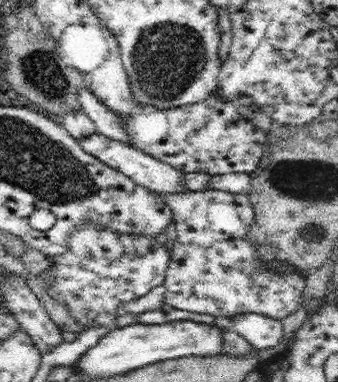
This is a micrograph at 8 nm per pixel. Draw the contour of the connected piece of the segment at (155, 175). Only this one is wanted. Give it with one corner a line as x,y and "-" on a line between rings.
94,132
92,135
81,139
81,146
86,153
93,155
100,162
119,170
128,176
132,181
147,187
149,190
156,191
158,194
171,194
186,191
185,181
181,170
170,166
168,163
160,162
158,159
151,157
147,153
140,151
132,144
124,143
104,134

